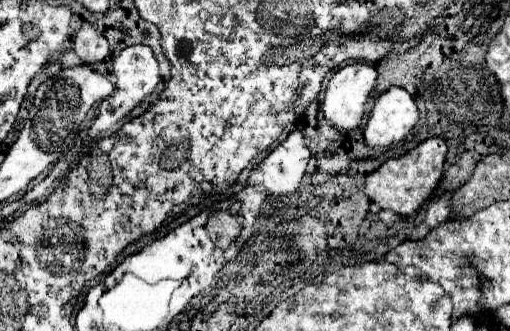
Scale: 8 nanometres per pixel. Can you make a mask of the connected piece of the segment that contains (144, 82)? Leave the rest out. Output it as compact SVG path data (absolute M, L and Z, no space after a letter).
M136 44L136 46L128 46L124 48L116 58L114 58L114 74L116 74L116 90L112 92L110 98L106 98L102 104L100 104L100 110L98 110L98 116L90 128L90 134L92 138L100 136L102 132L106 132L108 128L112 128L114 124L118 124L124 116L128 116L148 94L154 92L154 88L158 86L160 82L160 76L158 76L158 62L154 58L154 52L152 48L144 46L144 44Z

